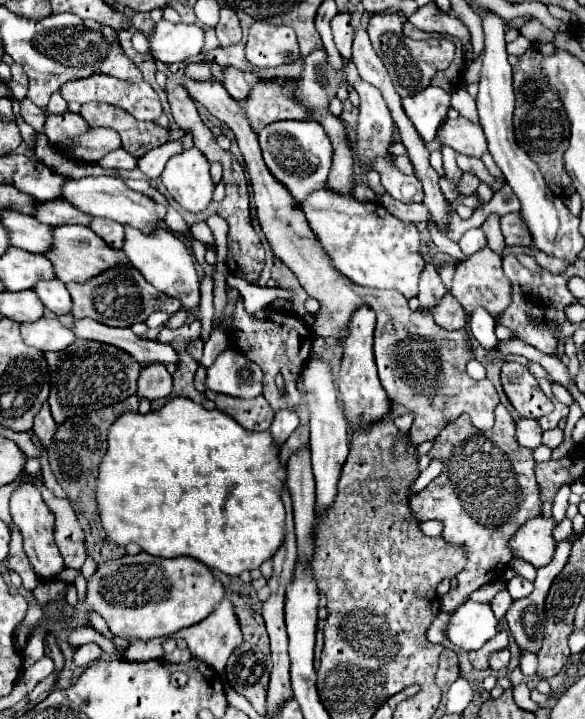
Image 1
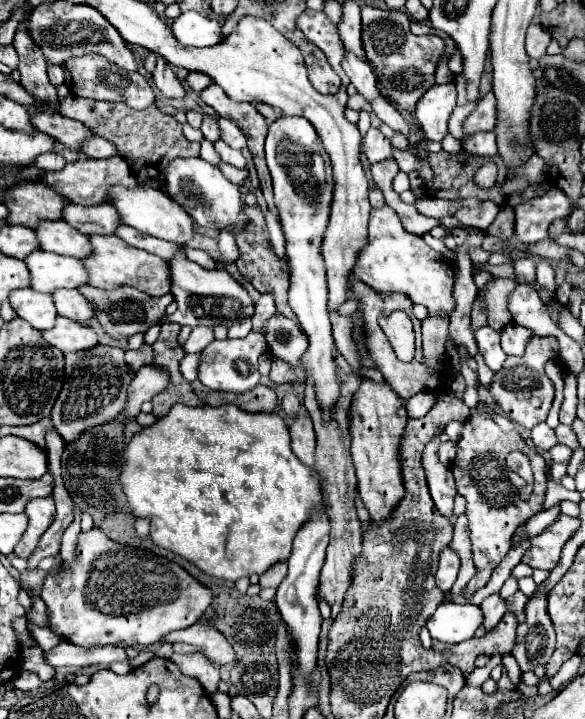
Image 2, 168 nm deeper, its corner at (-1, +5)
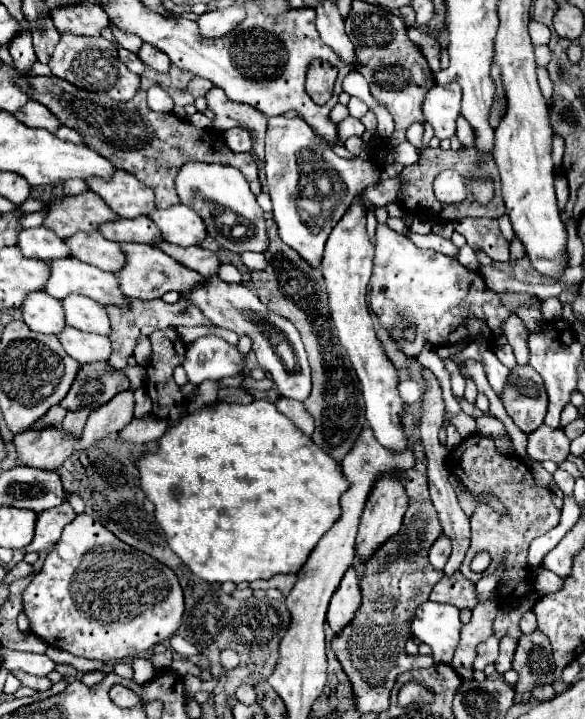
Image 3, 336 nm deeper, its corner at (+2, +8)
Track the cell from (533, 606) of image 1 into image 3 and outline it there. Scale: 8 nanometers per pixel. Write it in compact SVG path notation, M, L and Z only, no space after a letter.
M535 629L533 633L523 633L519 637L513 669L519 673L519 681L515 685L515 701L527 701L531 697L531 687L537 683L551 683L553 651L545 633Z

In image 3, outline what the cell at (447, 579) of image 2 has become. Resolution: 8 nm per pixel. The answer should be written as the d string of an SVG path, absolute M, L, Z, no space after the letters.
M441 535L441 537L433 543L433 547L429 549L429 561L431 561L433 569L443 571L449 555L451 555L451 541L449 541L449 537Z

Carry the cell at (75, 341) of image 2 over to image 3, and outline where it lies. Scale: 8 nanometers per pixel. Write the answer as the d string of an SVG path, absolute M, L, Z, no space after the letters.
M65 327L57 339L61 341L63 349L79 363L95 363L109 359L111 355L111 343L107 337L93 335L93 333L81 333L79 329Z

